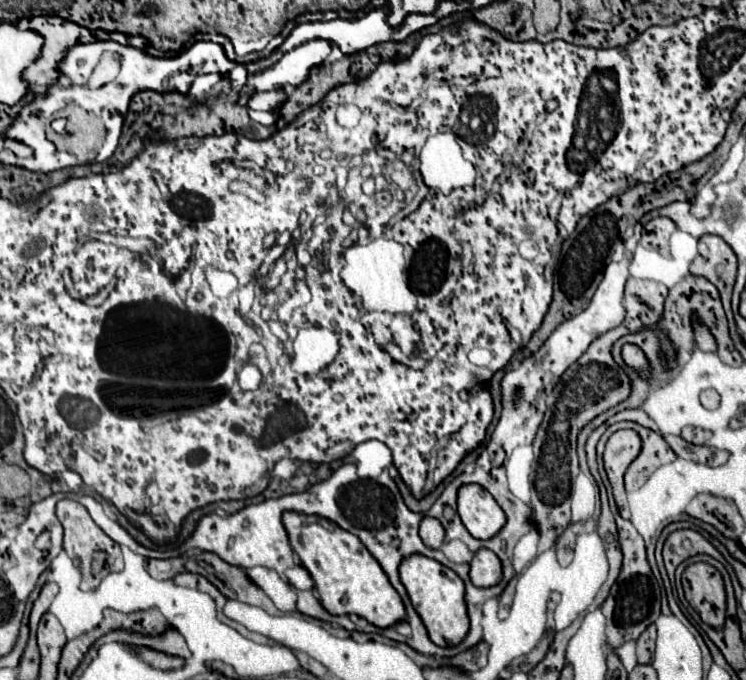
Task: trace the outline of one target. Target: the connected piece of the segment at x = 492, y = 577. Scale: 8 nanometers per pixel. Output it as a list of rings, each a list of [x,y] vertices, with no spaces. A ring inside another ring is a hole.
[[[485,548],[481,552],[475,552],[471,560],[471,570],[473,570],[471,582],[479,588],[489,588],[499,584],[503,576],[501,560],[497,560],[497,556]]]

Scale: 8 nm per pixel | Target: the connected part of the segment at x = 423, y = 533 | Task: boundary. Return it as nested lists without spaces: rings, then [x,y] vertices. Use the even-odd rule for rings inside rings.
[[[423,518],[421,528],[419,528],[419,536],[421,536],[421,540],[423,540],[423,544],[427,548],[437,550],[443,544],[445,530],[443,530],[443,526],[441,526],[439,520],[435,520],[435,518]]]

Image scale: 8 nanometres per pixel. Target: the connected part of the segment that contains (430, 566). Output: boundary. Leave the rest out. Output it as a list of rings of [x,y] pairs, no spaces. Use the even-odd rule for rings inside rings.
[[[409,556],[401,562],[399,566],[401,572],[401,582],[407,588],[407,594],[413,602],[413,608],[421,616],[423,624],[427,626],[429,638],[441,646],[447,648],[461,644],[461,640],[469,632],[469,616],[467,616],[467,606],[465,606],[465,584],[463,580],[449,568],[441,566],[435,560],[429,560],[425,556]]]

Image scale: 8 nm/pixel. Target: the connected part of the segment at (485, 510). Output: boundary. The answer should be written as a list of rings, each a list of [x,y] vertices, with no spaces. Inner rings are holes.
[[[467,484],[459,490],[457,510],[473,538],[489,540],[505,526],[503,510],[495,498],[477,484]]]

